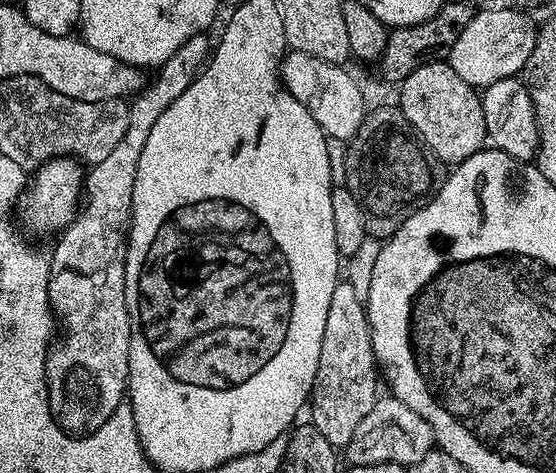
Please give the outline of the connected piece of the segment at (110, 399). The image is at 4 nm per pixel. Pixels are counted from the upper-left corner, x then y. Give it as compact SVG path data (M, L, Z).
M179 47L175 50L175 54L171 54L171 58L167 58L164 64L156 69L157 77L150 79L145 87L132 97L129 104L129 117L127 118L127 134L123 134L123 139L117 143L115 150L111 150L111 154L107 154L107 158L103 158L103 162L92 165L88 169L85 183L83 185L83 203L78 207L77 216L71 223L65 227L65 231L56 237L57 245L51 251L51 259L49 261L49 305L53 307L53 315L59 321L59 328L65 333L56 337L55 343L49 349L49 357L45 363L45 373L47 374L47 386L49 390L49 409L53 415L53 420L63 431L74 436L84 436L95 430L99 430L99 426L103 426L103 422L107 422L111 418L111 414L115 414L115 410L126 399L127 385L129 382L129 351L131 350L131 322L129 321L129 311L127 310L127 298L125 297L125 249L129 247L129 233L131 231L131 221L133 218L133 191L135 190L135 170L139 170L139 154L143 154L143 145L147 143L147 138L151 134L151 126L155 126L155 122L159 122L159 114L163 114L163 110L167 110L167 106L171 106L171 102L175 102L175 98L179 98L179 94L183 94L183 90L187 90L187 86L191 86L191 82L196 80L199 75L199 64L185 57L186 49Z

